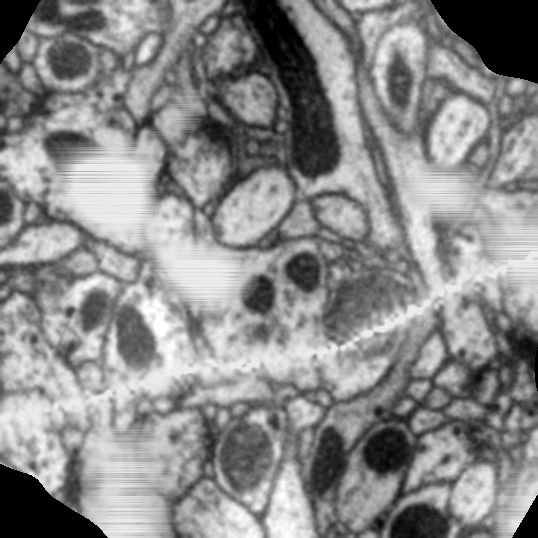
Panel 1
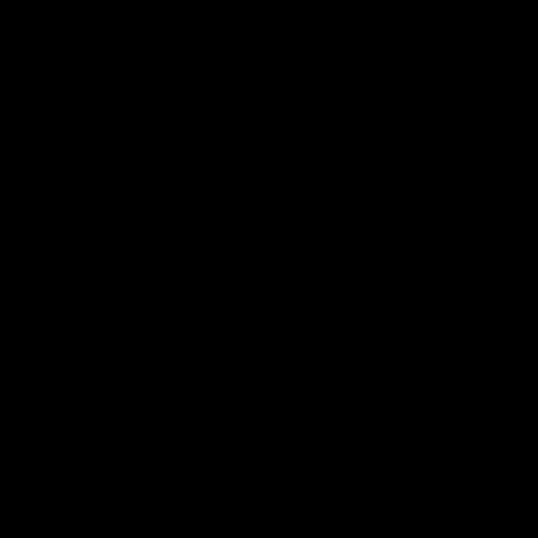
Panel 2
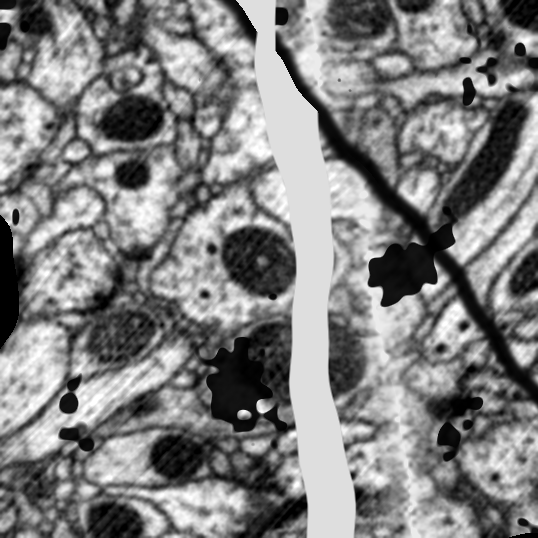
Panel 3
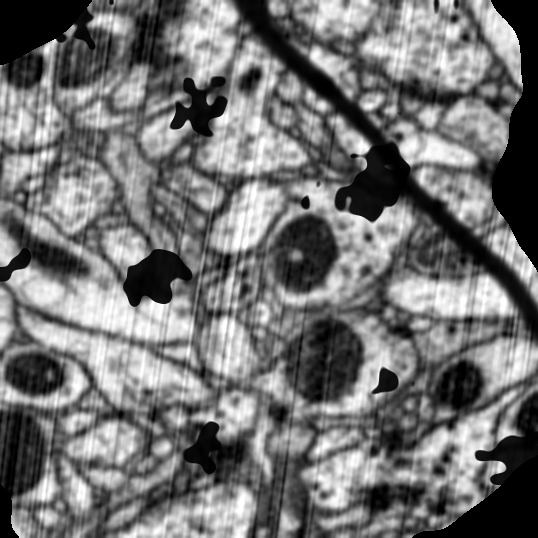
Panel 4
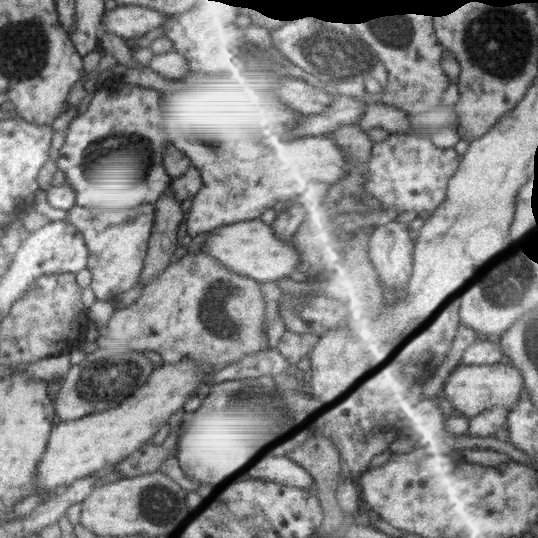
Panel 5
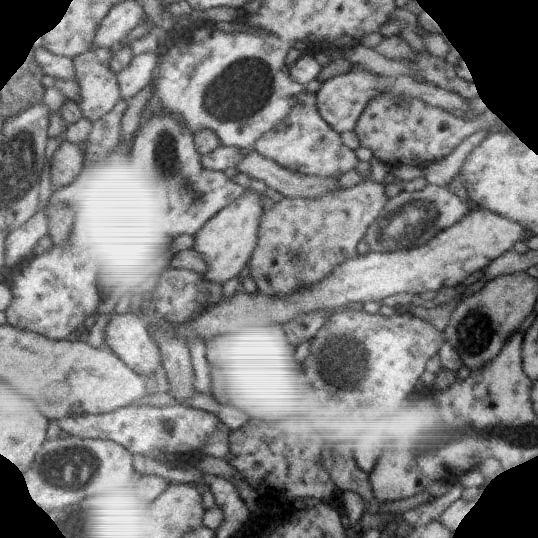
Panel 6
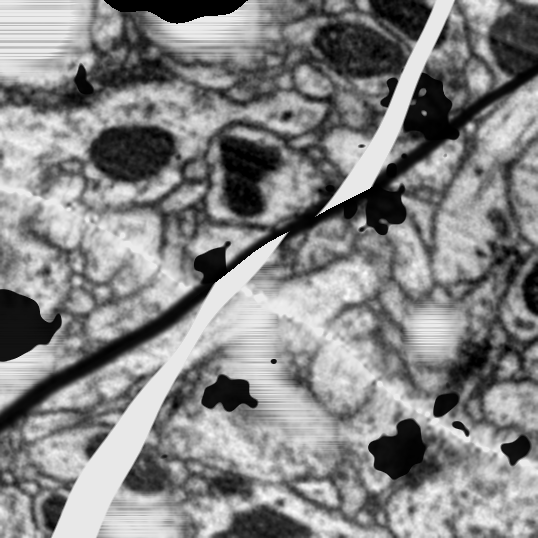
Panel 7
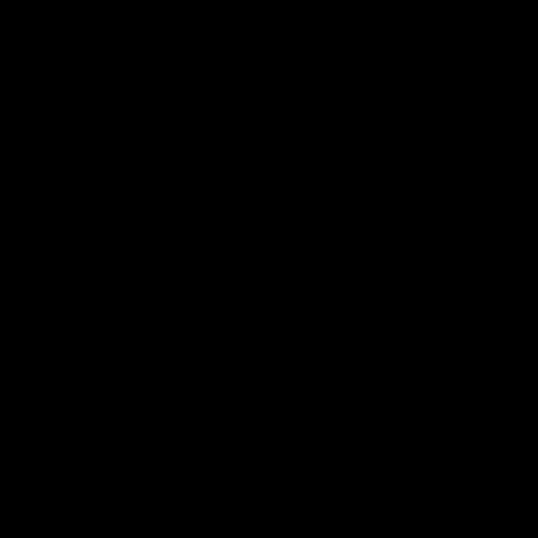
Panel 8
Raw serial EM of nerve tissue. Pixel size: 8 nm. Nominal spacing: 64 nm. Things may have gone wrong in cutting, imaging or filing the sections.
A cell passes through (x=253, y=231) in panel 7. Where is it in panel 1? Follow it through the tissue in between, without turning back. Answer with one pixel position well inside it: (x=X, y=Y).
(x=242, y=218)

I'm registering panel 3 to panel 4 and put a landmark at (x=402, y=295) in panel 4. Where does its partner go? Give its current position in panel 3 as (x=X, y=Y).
(x=189, y=347)

